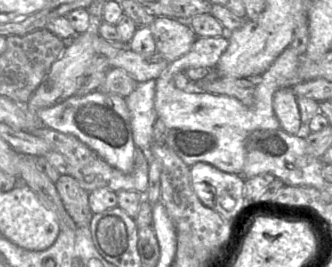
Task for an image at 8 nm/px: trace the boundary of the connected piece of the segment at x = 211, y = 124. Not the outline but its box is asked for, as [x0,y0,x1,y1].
[154,34,301,176]

